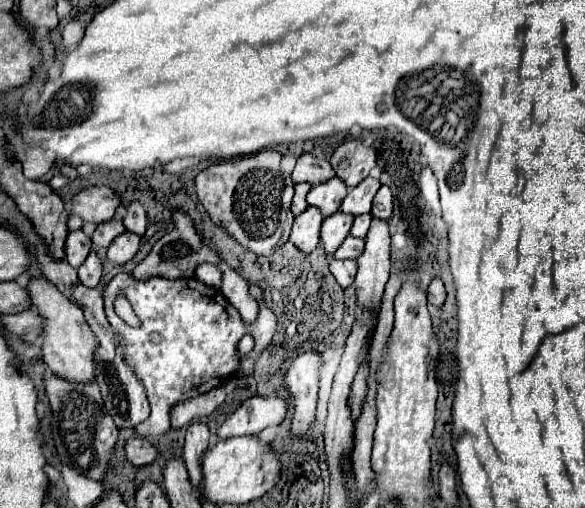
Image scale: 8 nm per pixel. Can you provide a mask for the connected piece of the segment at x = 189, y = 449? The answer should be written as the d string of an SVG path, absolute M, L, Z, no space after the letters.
M197 420L193 424L187 426L187 434L185 434L185 446L183 446L183 460L189 472L189 480L193 482L193 486L201 484L201 468L199 468L199 460L201 454L205 452L205 448L209 446L209 426L205 420Z

